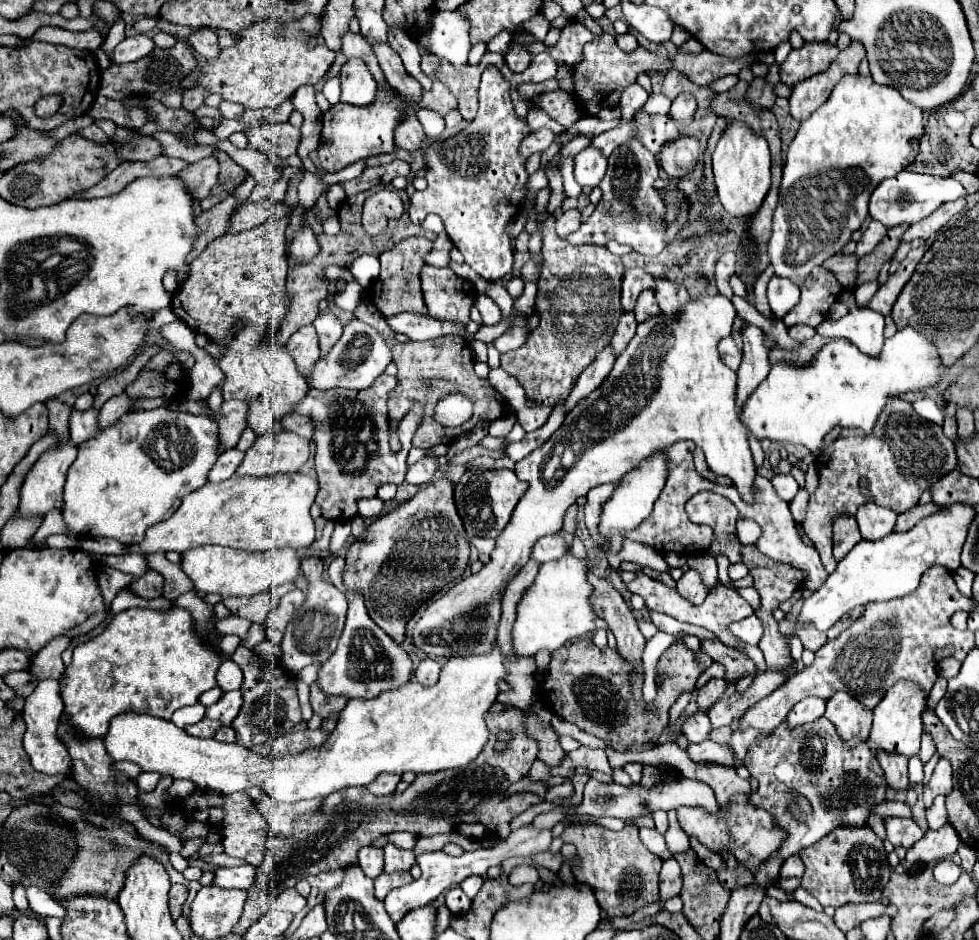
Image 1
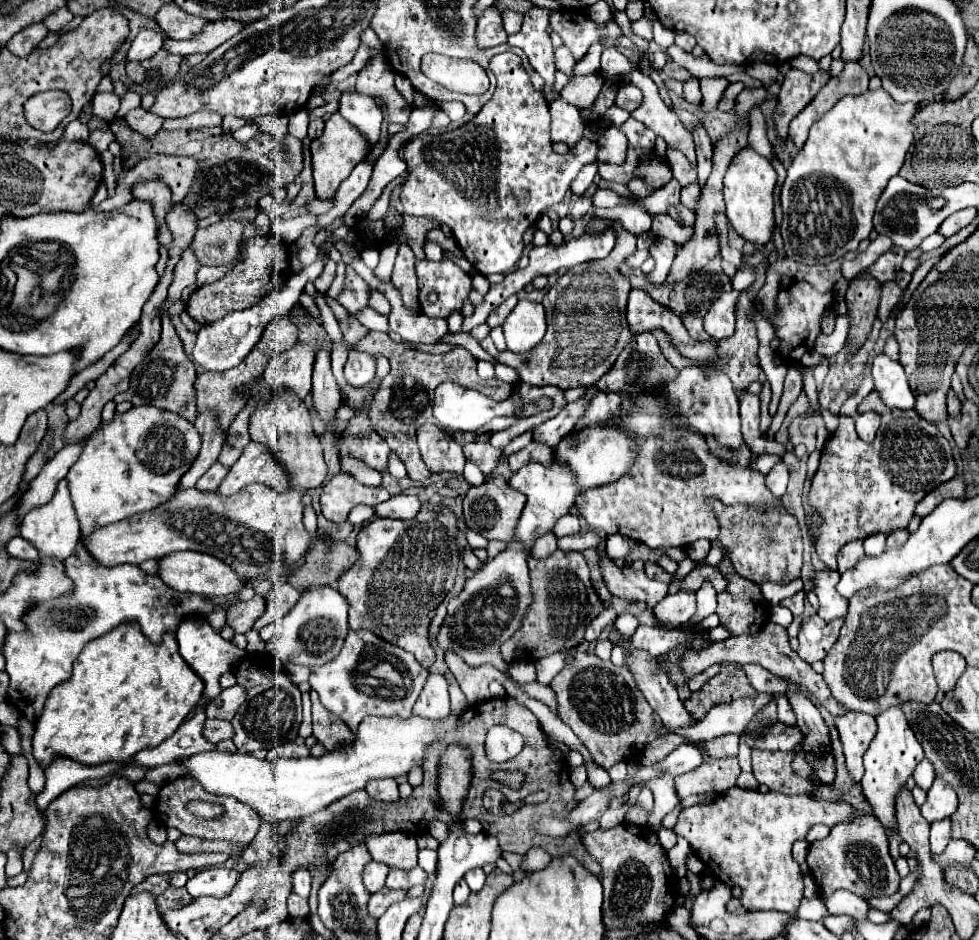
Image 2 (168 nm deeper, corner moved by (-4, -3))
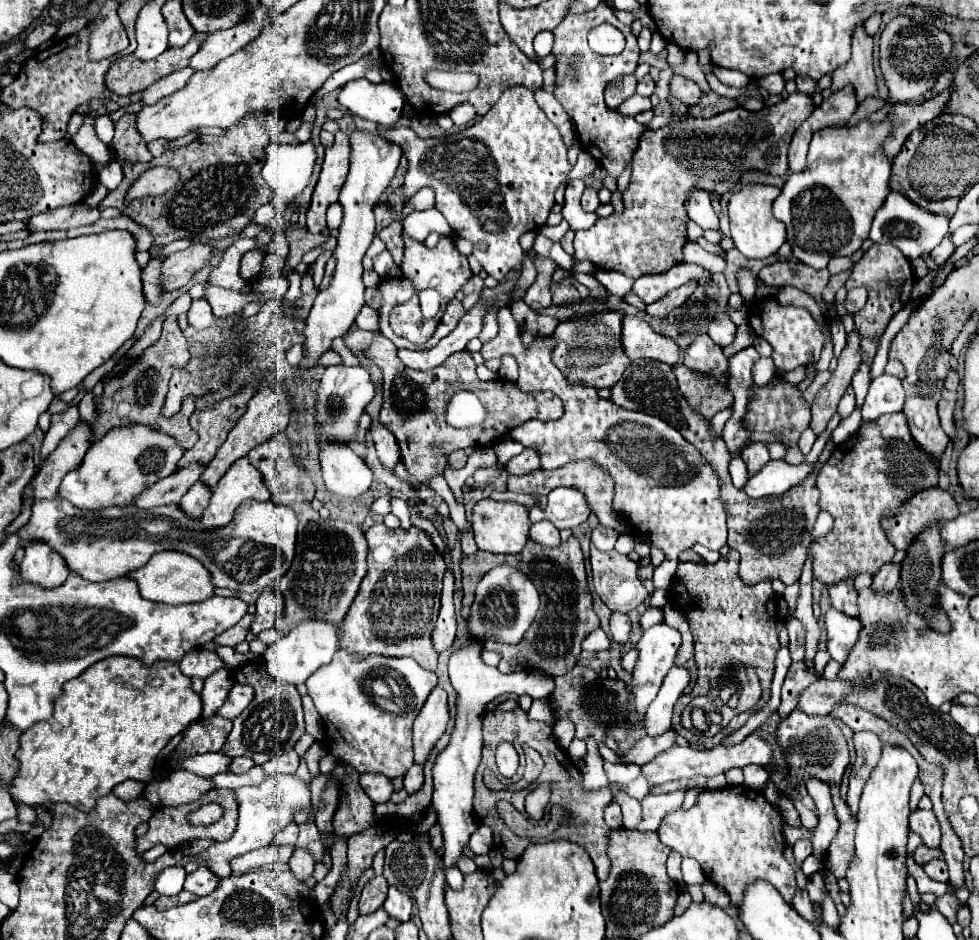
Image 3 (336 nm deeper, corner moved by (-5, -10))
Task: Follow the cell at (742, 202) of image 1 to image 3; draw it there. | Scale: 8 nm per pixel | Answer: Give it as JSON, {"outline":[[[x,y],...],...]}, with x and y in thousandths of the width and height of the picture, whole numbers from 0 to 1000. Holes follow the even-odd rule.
{"outline":[[[759,198],[757,202],[747,206],[745,213],[745,232],[747,232],[747,253],[753,266],[761,274],[785,274],[794,270],[798,260],[802,257],[802,238],[792,234],[788,228],[790,213],[796,209],[796,200],[792,198]]]}

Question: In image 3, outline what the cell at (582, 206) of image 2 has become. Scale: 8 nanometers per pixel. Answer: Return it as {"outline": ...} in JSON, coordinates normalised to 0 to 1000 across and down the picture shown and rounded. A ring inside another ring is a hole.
{"outline":[[[598,200],[596,211],[593,211],[593,219],[596,219],[596,223],[598,223],[598,226],[608,226],[612,217],[614,217],[614,215],[612,215],[610,202],[606,202],[606,200]]]}

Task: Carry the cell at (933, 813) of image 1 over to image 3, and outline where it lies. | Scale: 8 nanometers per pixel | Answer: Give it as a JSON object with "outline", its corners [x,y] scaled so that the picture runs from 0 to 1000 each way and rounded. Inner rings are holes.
{"outline":[[[953,913],[951,917],[947,917],[947,919],[943,921],[943,926],[945,926],[945,930],[947,930],[949,934],[959,936],[959,938],[967,938],[967,919],[965,919],[965,915]]]}

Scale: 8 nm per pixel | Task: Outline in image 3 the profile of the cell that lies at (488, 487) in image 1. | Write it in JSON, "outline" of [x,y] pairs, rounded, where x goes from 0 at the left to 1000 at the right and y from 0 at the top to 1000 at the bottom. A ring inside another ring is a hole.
{"outline":[[[493,530],[483,540],[483,566],[489,585],[504,589],[530,589],[540,572],[540,549],[538,540],[528,534],[510,534],[504,530]]]}

